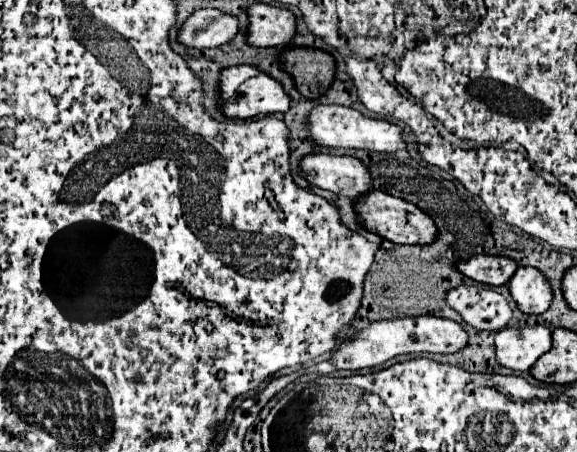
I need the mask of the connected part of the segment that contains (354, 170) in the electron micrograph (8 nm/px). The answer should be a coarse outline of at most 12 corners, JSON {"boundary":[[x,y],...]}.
{"boundary":[[307,154],[311,186],[349,198],[371,188],[367,166],[345,154]]}

